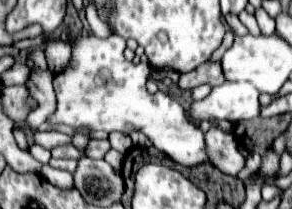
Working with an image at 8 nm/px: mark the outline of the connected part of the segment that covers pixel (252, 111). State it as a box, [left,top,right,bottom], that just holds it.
[191,83,261,123]

